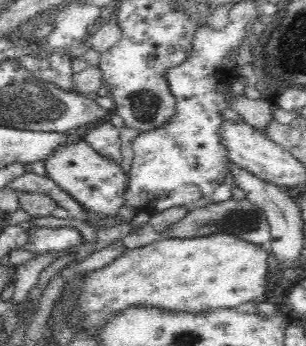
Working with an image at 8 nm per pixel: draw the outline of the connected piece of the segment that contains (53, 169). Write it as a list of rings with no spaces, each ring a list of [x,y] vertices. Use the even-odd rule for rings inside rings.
[[[83,137],[75,143],[58,146],[59,149],[56,149],[45,162],[47,177],[76,198],[76,201],[84,206],[84,210],[92,212],[95,217],[117,217],[118,210],[124,203],[123,195],[126,189],[126,177],[120,164],[100,156]]]

